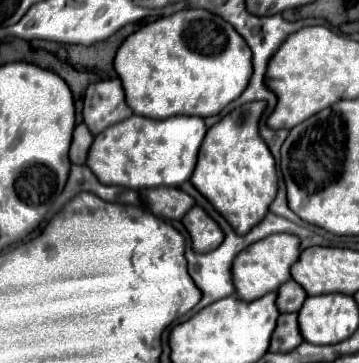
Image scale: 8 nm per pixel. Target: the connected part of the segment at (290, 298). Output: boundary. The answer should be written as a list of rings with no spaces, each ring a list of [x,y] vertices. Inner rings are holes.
[[[288,280],[278,288],[276,306],[280,312],[298,312],[304,300],[306,300],[304,288],[300,284],[296,284],[294,280]]]

